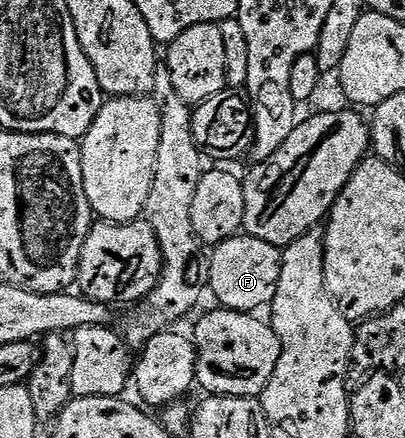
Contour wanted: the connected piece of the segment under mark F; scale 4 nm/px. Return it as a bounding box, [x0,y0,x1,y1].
[207,233,282,314]

